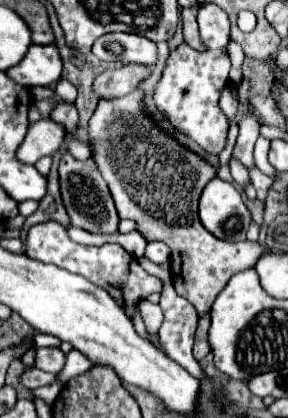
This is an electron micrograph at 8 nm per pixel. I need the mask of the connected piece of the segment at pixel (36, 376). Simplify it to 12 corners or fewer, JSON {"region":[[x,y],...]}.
{"region":[[37,367],[23,373],[21,383],[37,389],[57,381],[55,375]]}

